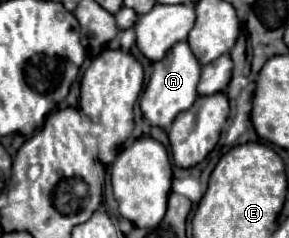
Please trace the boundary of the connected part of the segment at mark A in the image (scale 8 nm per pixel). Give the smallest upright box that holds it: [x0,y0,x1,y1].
[139,42,201,132]

